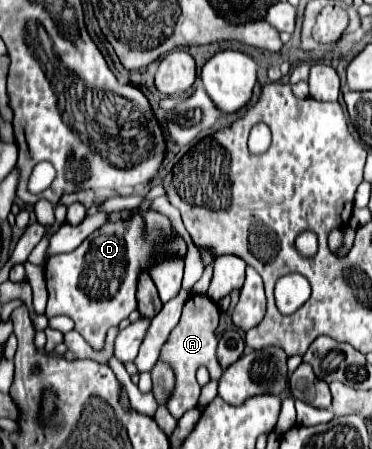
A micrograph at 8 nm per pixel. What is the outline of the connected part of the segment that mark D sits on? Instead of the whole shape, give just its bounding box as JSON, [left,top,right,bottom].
[45,185,187,349]

